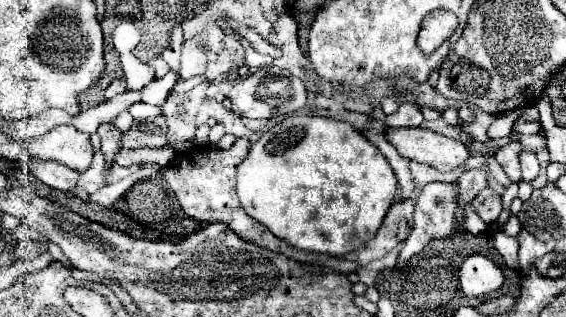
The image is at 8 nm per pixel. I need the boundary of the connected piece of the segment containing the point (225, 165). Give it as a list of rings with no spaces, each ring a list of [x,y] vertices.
[[[238,139],[230,149],[214,147],[192,147],[190,151],[178,153],[166,167],[166,181],[176,193],[184,213],[196,221],[206,223],[224,223],[224,225],[260,225],[246,214],[236,195],[236,167],[248,155],[250,141]]]

